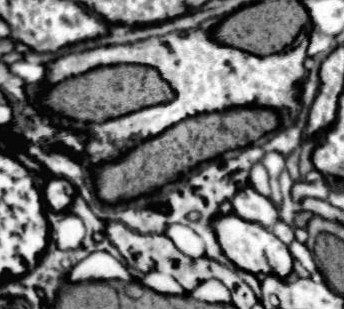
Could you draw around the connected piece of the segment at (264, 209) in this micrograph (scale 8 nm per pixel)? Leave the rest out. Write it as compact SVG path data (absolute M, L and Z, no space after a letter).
M245 187L235 193L231 199L233 213L239 215L241 219L247 219L251 223L259 223L265 229L273 229L273 225L279 221L279 213L273 207L273 203L257 193L253 187Z

